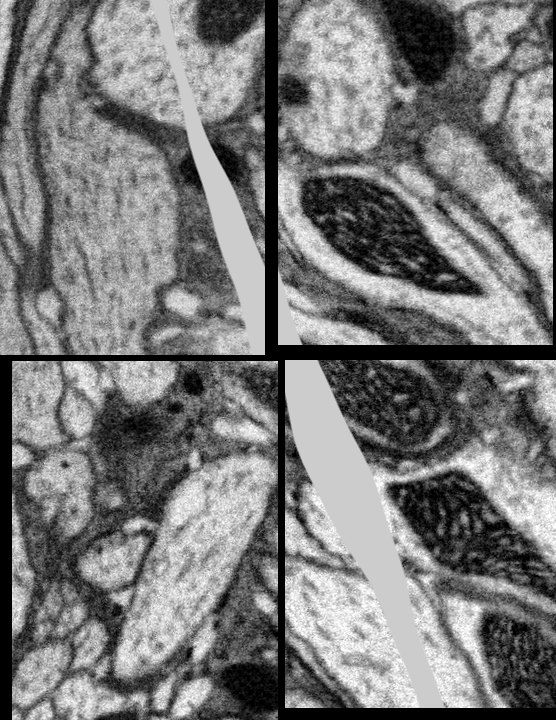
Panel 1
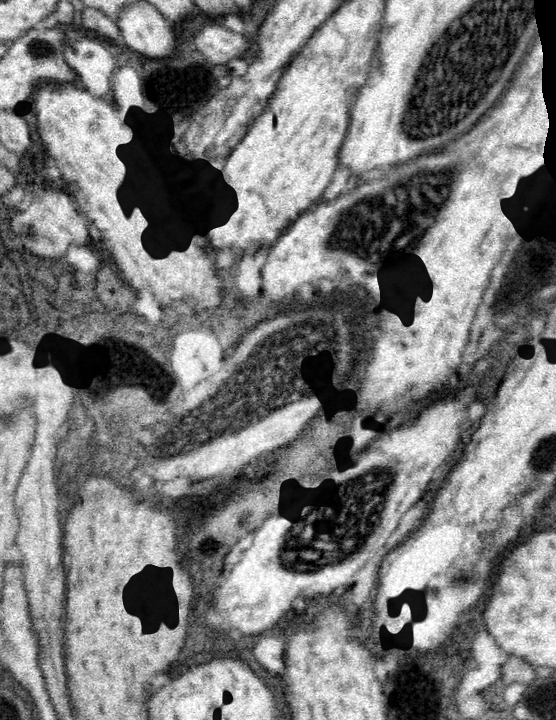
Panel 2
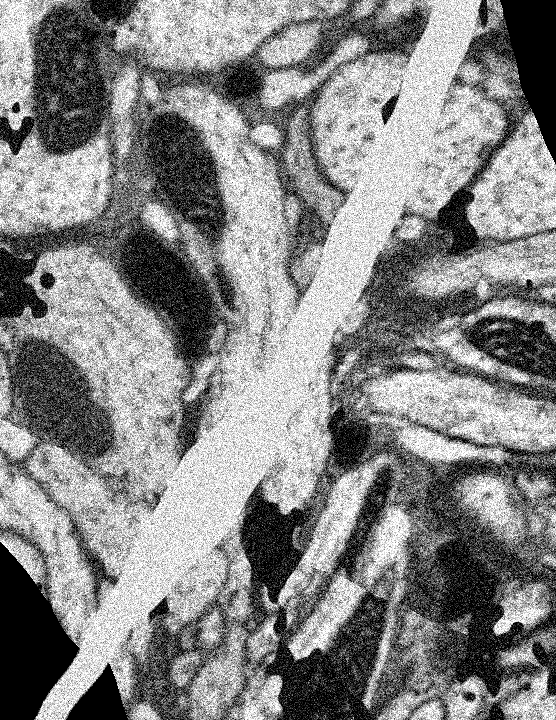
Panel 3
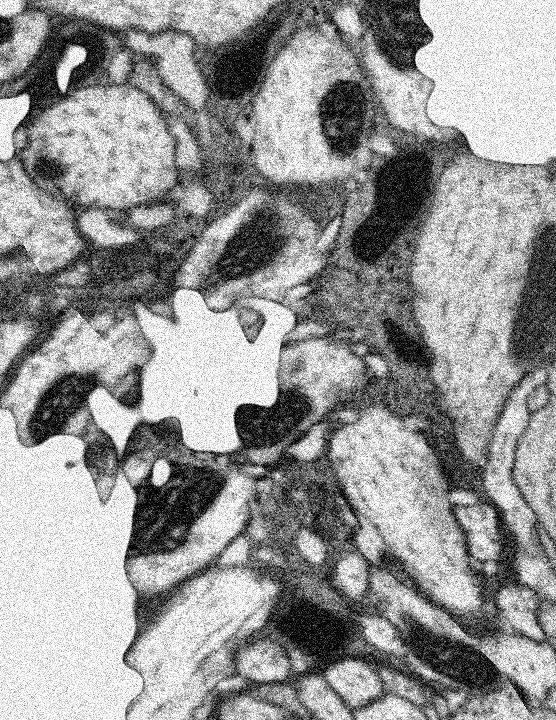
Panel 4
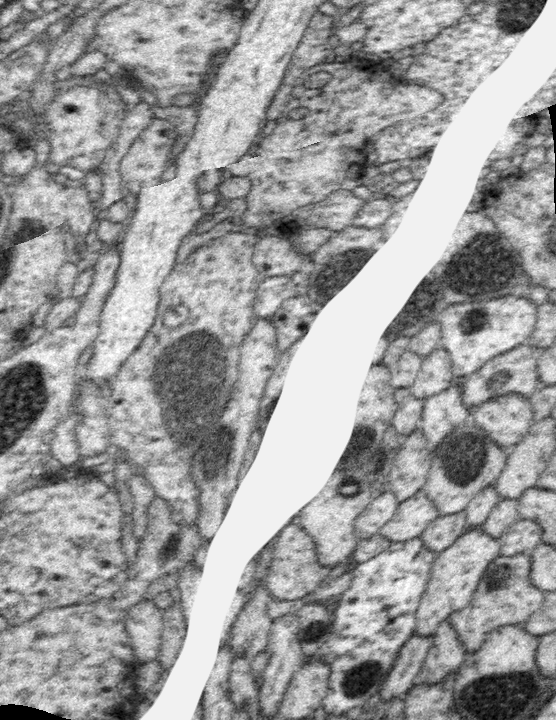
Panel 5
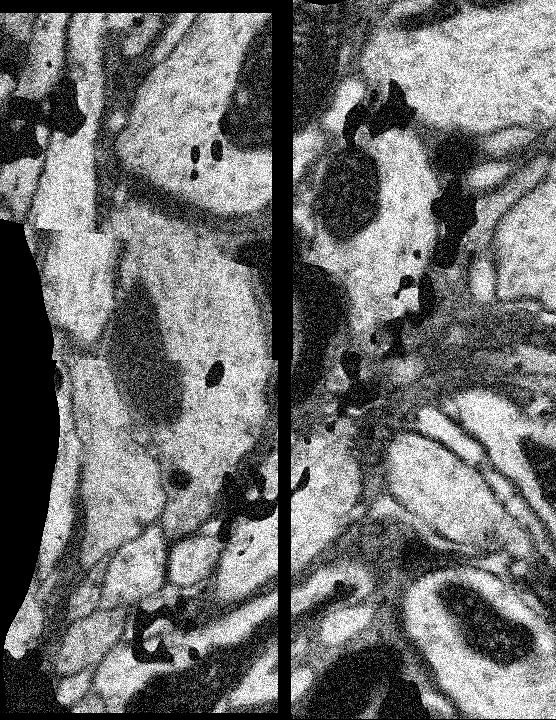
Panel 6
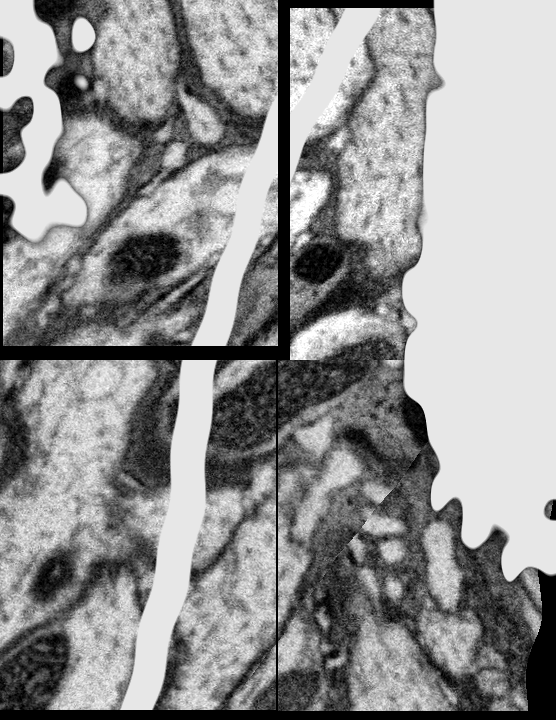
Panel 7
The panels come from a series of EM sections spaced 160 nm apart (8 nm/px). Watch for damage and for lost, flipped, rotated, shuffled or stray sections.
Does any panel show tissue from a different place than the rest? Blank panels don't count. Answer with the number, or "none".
5

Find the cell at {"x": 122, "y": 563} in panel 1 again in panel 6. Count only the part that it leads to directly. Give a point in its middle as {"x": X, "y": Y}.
{"x": 193, "y": 558}

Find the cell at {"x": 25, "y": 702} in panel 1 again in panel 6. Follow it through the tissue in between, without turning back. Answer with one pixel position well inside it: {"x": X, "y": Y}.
{"x": 87, "y": 642}

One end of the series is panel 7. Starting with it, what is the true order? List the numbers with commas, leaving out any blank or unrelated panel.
7, 2, 1, 4, 6, 3

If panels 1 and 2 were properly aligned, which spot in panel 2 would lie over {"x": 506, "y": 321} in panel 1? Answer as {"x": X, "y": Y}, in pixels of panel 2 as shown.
{"x": 458, "y": 399}

